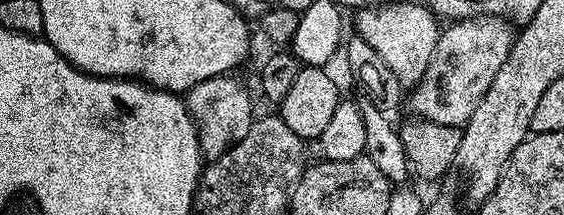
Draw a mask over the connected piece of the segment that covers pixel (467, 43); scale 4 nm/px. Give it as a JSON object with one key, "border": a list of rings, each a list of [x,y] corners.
{"border":[[[477,18],[459,19],[441,28],[438,44],[428,61],[422,79],[409,92],[410,107],[419,119],[427,119],[436,125],[448,125],[459,129],[466,126],[472,113],[483,106],[484,100],[490,94],[492,77],[496,77],[496,69],[500,62],[500,51],[494,43],[478,43]]]}

